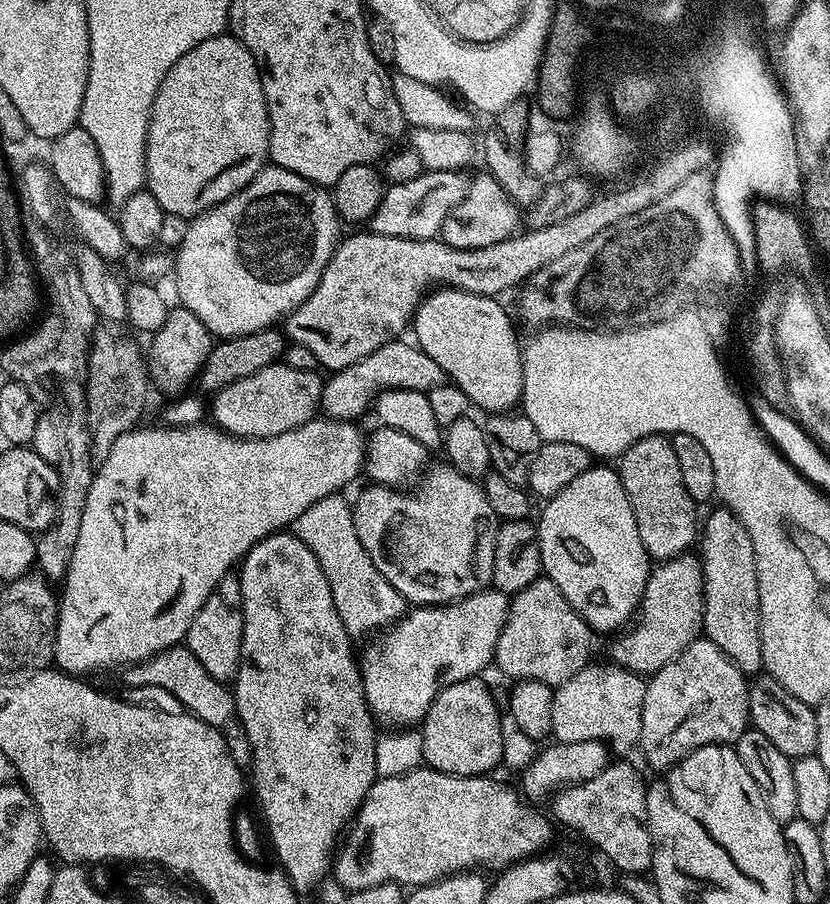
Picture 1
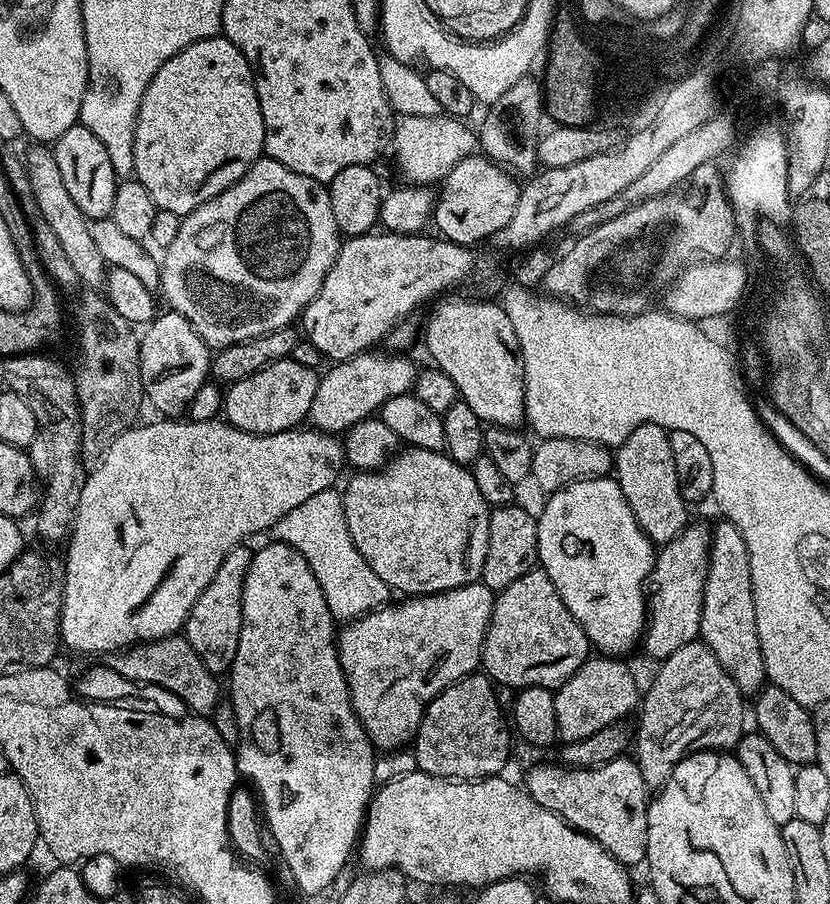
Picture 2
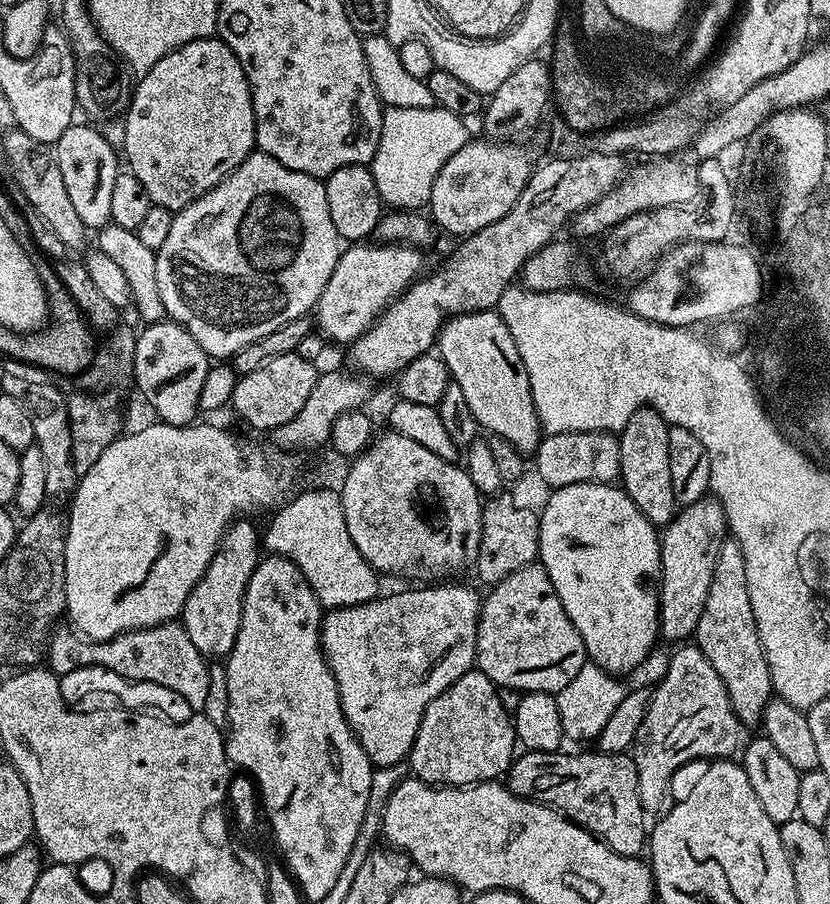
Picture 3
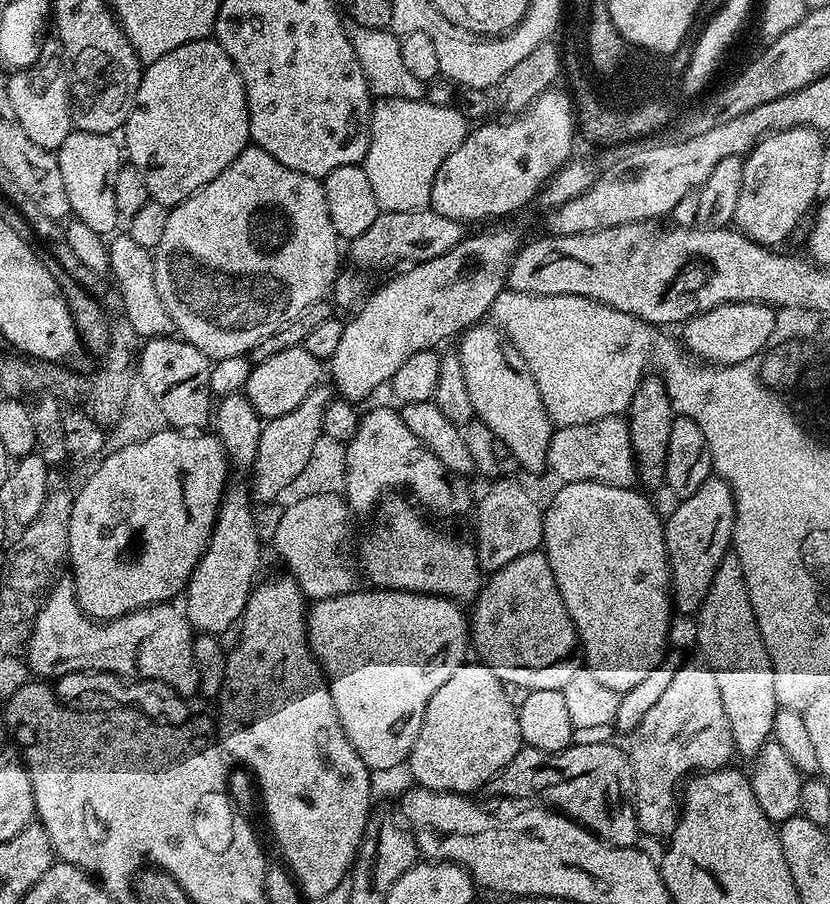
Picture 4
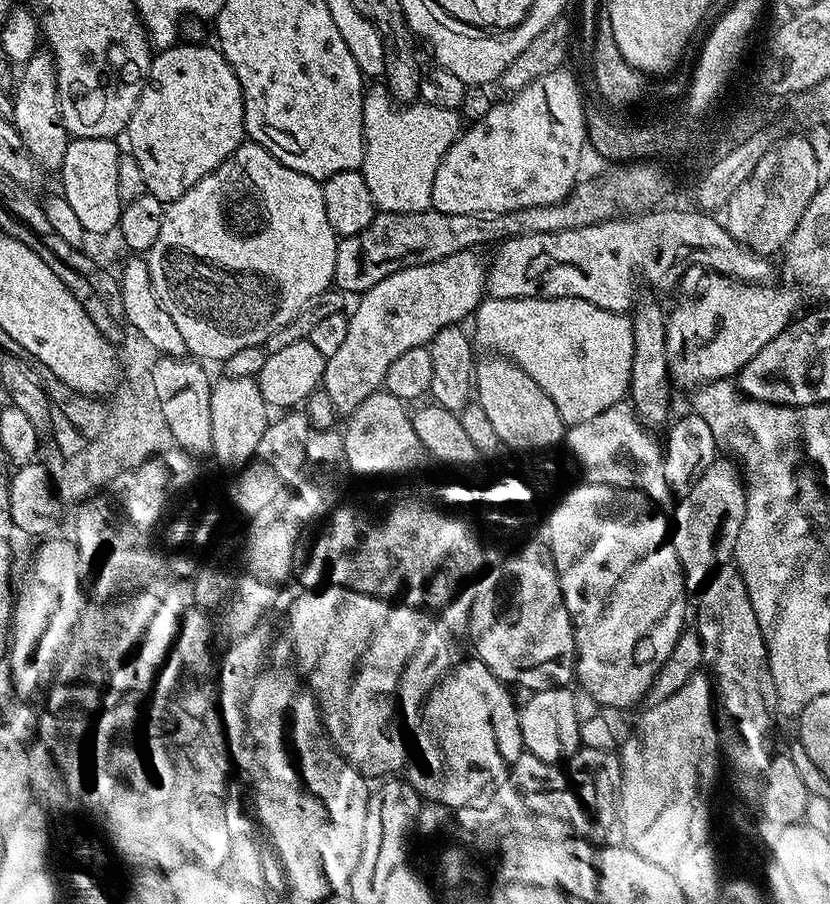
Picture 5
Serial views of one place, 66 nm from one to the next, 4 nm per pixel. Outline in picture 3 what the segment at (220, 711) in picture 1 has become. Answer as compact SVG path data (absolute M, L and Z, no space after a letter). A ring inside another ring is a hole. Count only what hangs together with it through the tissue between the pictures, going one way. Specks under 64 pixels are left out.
M169 622L153 628L139 628L136 632L123 632L112 640L90 640L81 638L75 631L67 631L57 631L48 641L46 664L53 672L63 674L78 667L108 667L126 679L170 687L188 699L193 710L202 710L206 706L206 693L210 687L208 664L194 642L190 642L190 634L186 634L183 623Z

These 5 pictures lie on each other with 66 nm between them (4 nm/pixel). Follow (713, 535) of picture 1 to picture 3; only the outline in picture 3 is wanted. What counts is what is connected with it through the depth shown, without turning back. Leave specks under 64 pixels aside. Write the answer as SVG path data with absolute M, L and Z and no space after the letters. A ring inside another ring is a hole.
M726 538L718 550L718 562L714 562L714 578L710 578L710 594L706 594L706 606L694 633L694 644L706 654L710 666L718 670L718 678L726 686L730 706L741 725L759 725L764 707L773 699L774 689L766 654L754 622L754 610L750 610L750 594L746 590L746 558L742 558L742 546L737 540Z

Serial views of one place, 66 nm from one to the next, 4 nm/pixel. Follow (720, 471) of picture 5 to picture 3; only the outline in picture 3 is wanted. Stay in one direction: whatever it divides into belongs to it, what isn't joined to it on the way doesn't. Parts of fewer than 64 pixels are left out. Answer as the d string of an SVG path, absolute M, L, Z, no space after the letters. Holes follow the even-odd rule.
M705 498L694 502L693 504L683 505L672 517L672 521L663 529L660 536L660 571L658 573L658 595L660 598L660 636L668 640L680 640L676 642L684 642L684 640L695 633L698 626L698 618L702 618L702 610L706 606L706 594L710 594L710 578L714 578L714 562L718 562L718 550L722 548L722 542L726 539L728 532L728 519L724 516L724 508L720 501L715 498Z

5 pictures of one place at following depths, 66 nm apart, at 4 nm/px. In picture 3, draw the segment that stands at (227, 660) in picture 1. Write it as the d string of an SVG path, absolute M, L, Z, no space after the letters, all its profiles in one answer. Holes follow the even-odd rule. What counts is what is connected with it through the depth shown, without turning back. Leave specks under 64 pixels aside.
M237 518L224 532L220 540L220 549L214 554L206 574L190 590L186 606L182 613L182 623L190 642L205 658L226 658L232 653L234 642L238 638L238 626L242 622L242 606L246 586L262 559L262 536L248 518Z

